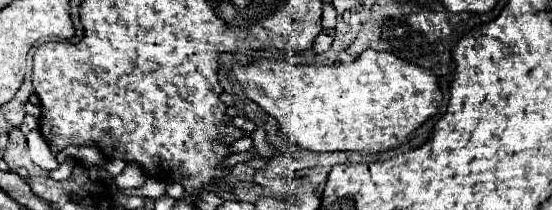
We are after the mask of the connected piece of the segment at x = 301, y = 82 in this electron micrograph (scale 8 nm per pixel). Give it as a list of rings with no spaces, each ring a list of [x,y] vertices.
[[[364,51],[354,63],[320,65],[320,67],[294,67],[282,61],[262,59],[252,65],[236,65],[234,75],[244,87],[246,95],[258,103],[268,115],[276,117],[284,133],[290,135],[302,149],[316,153],[354,151],[376,155],[388,149],[398,149],[412,139],[416,129],[440,111],[442,91],[434,73],[424,67],[412,65],[386,51]]]

